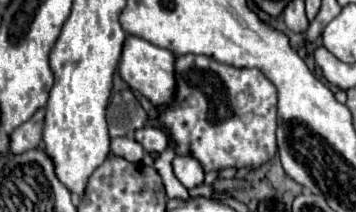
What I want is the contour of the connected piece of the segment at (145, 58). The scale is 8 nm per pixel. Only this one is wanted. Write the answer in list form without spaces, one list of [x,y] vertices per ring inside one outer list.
[[[128,36],[120,60],[120,76],[130,84],[132,90],[138,90],[144,98],[148,98],[152,106],[168,106],[174,102],[174,94],[176,94],[174,62],[176,56],[170,50],[150,44],[138,36]]]

